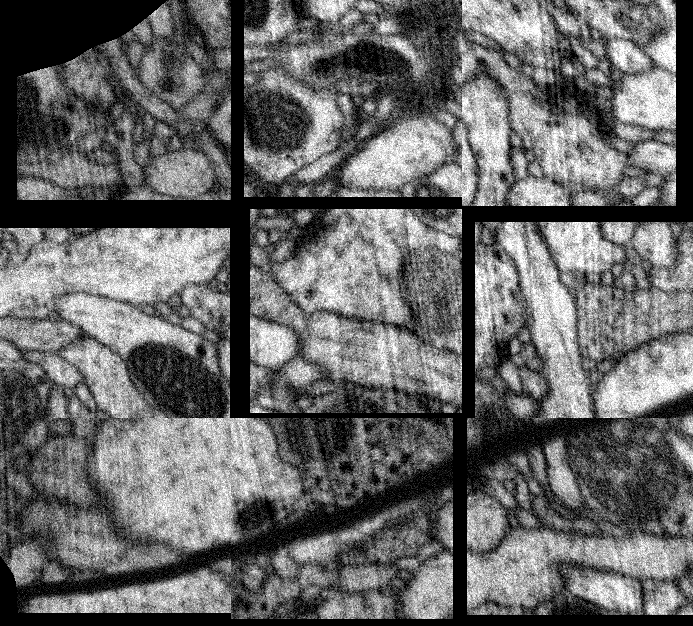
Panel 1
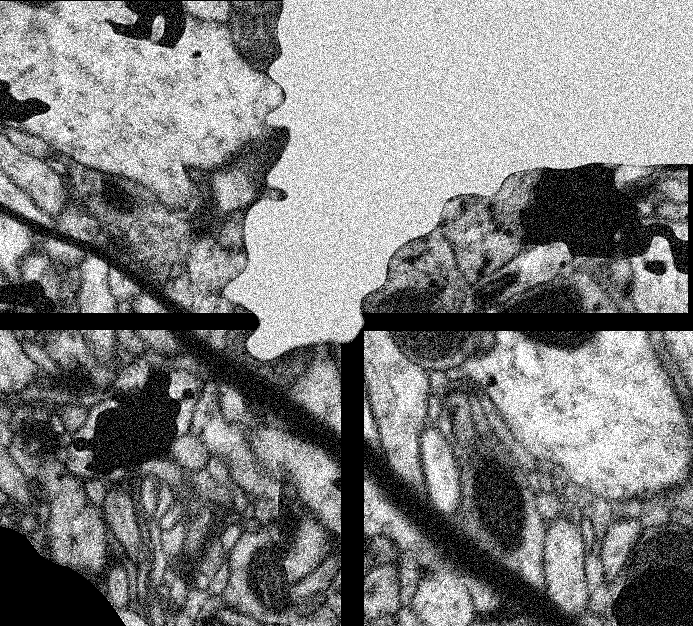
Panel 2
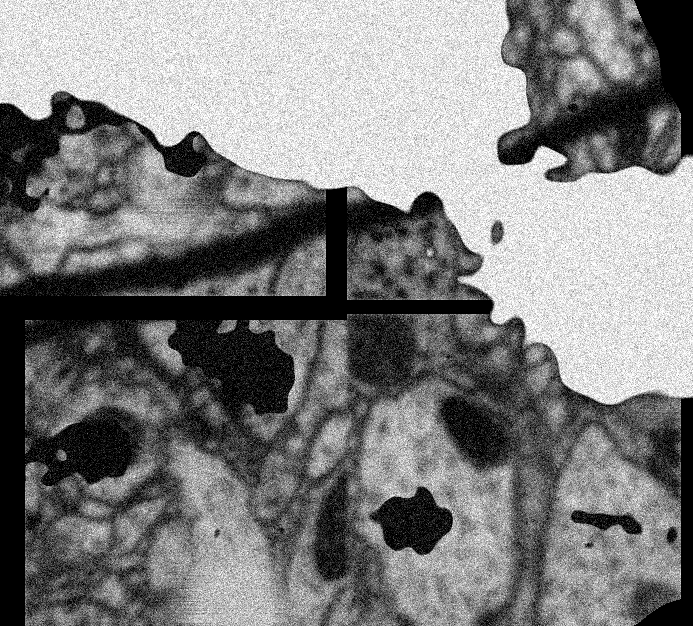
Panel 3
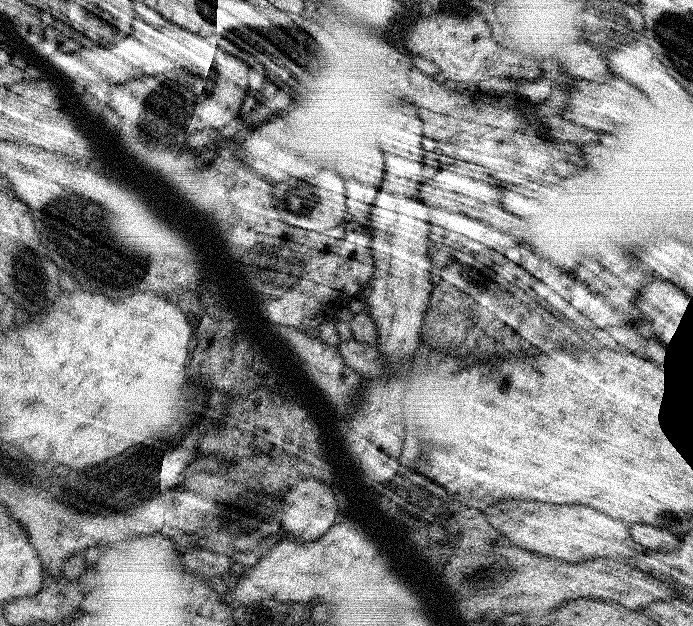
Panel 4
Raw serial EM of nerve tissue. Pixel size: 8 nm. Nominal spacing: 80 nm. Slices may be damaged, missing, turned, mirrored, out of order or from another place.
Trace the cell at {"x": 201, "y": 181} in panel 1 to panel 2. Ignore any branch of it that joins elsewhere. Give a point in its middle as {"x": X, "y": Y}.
{"x": 440, "y": 599}

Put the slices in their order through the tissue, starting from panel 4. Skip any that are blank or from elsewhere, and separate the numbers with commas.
4, 1, 3, 2

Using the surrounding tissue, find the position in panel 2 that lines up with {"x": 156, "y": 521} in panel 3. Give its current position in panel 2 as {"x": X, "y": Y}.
{"x": 402, "y": 574}

